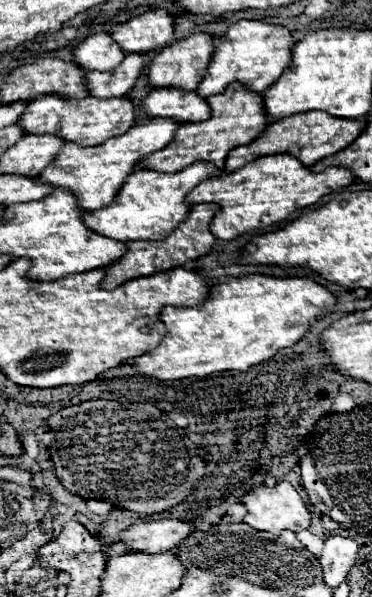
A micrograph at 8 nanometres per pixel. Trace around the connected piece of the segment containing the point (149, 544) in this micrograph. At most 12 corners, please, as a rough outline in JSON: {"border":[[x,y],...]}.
{"border":[[176,518],[130,526],[122,542],[134,552],[158,554],[176,548],[194,522]]}

